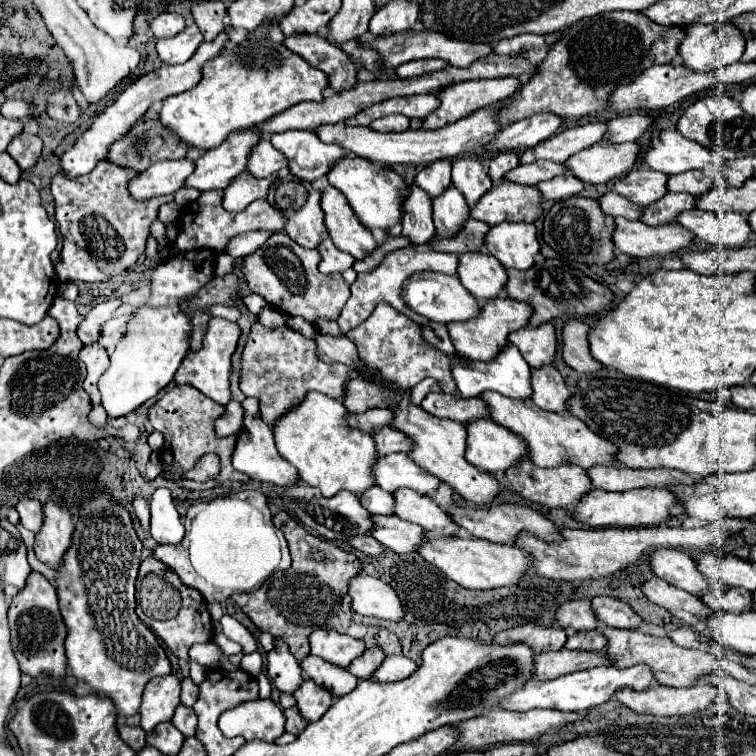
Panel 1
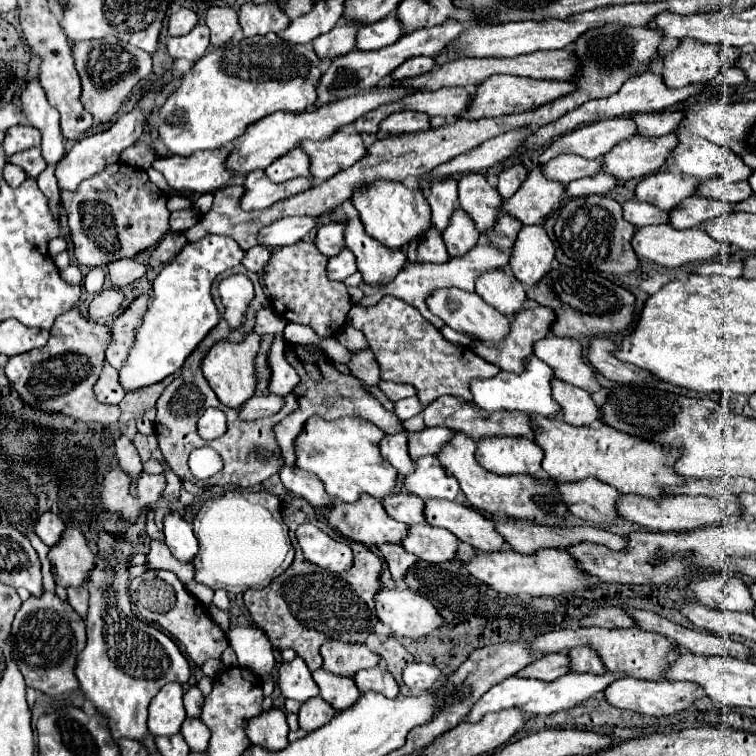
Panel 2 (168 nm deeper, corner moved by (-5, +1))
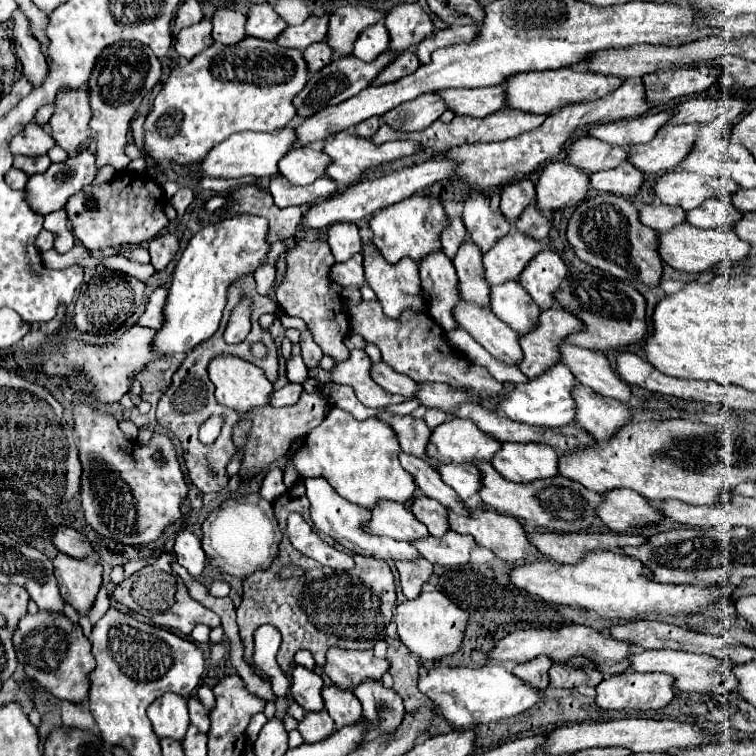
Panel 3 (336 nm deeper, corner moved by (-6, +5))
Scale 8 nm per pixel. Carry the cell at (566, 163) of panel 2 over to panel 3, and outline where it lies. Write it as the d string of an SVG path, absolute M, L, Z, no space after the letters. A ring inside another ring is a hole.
M581 137L571 145L567 159L571 165L579 169L587 173L595 173L595 171L619 167L623 161L627 161L627 151L619 145L603 143L595 137Z

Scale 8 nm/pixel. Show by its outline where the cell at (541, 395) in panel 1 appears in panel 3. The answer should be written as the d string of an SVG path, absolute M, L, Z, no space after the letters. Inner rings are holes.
M583 385L575 389L575 403L577 423L603 443L607 443L631 419L627 403L601 397Z

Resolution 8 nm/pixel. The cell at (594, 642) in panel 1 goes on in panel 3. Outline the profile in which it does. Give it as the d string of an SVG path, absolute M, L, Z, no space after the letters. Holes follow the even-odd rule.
M559 663L551 665L549 669L549 687L555 689L575 689L579 685L589 685L589 687L597 687L603 681L603 675L599 671L593 669L569 669L563 667Z

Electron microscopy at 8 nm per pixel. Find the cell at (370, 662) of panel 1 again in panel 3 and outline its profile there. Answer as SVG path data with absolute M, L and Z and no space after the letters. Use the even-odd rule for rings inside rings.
M379 681L361 683L355 687L353 695L363 705L363 717L379 727L381 733L393 735L399 723L403 721L405 709L403 701L393 689L385 689Z

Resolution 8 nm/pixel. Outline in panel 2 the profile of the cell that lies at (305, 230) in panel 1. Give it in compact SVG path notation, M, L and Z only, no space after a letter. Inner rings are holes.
M336 221L324 223L318 229L314 243L316 243L318 251L324 253L326 257L336 255L344 247L344 223L336 223Z

